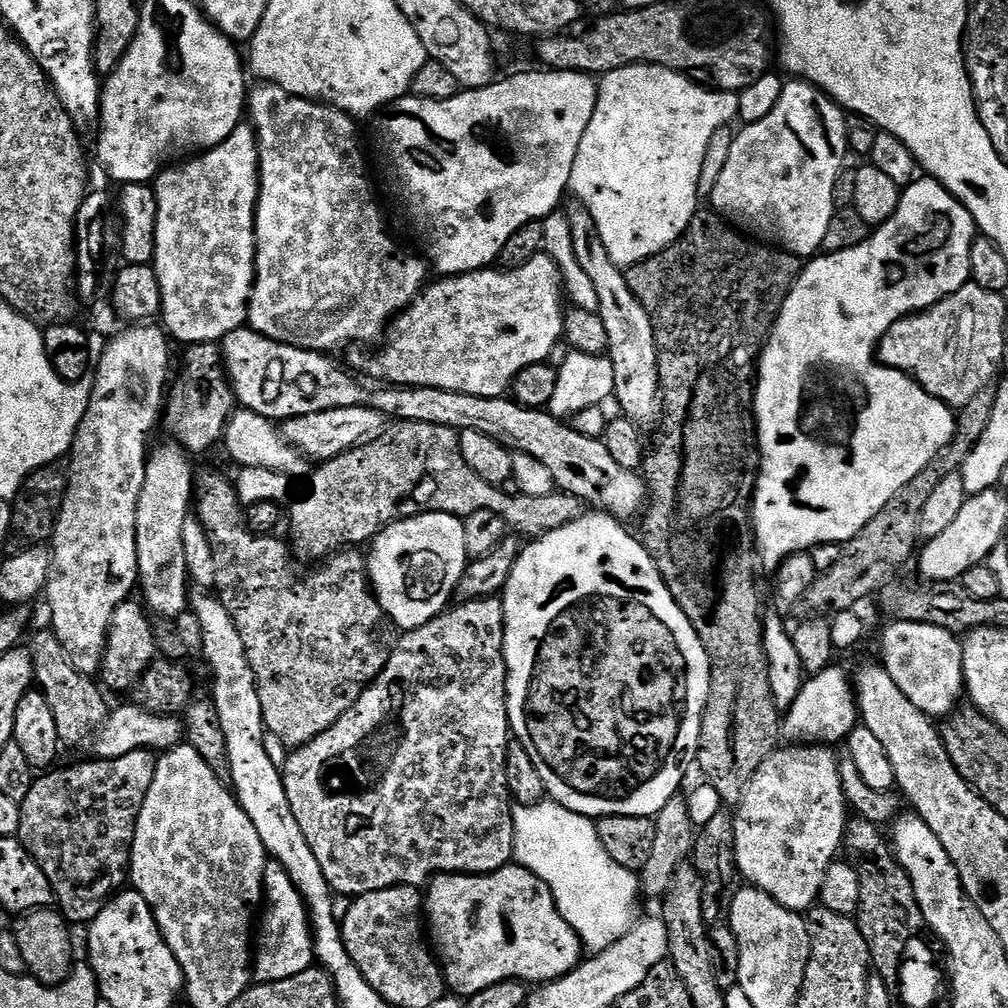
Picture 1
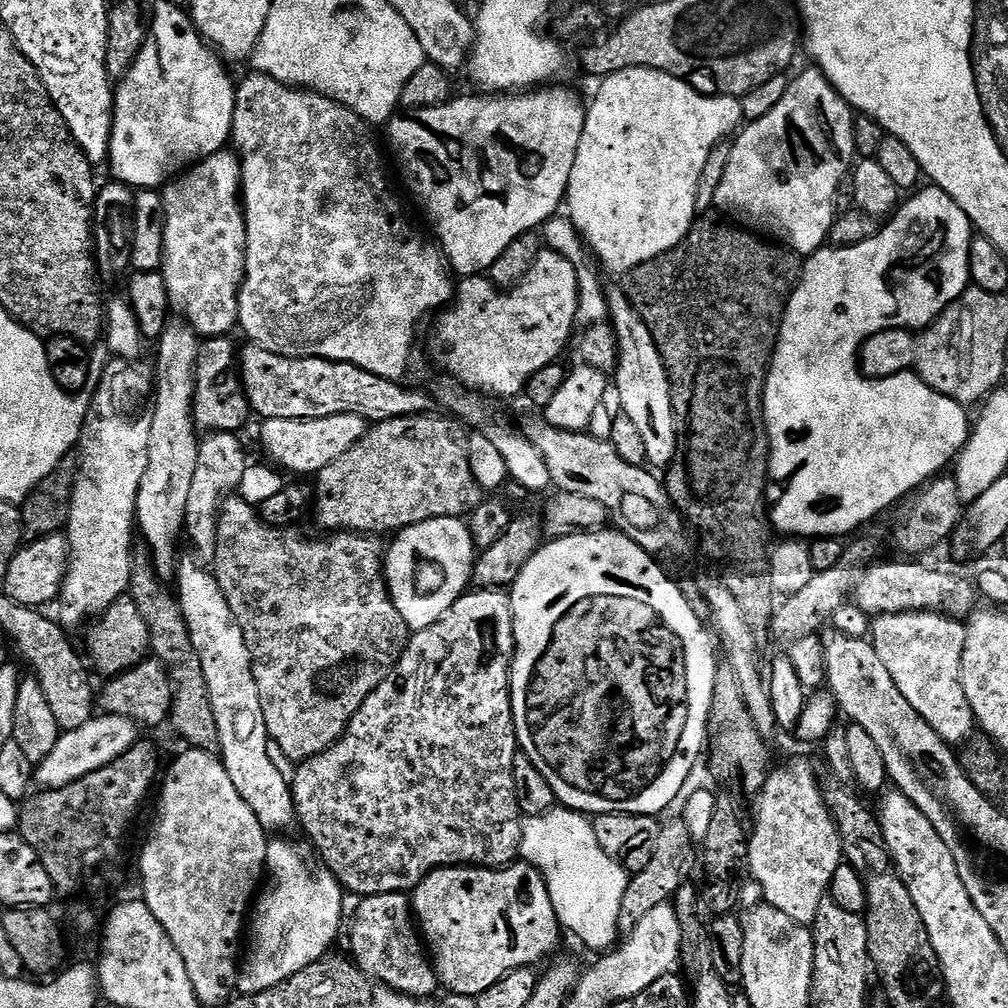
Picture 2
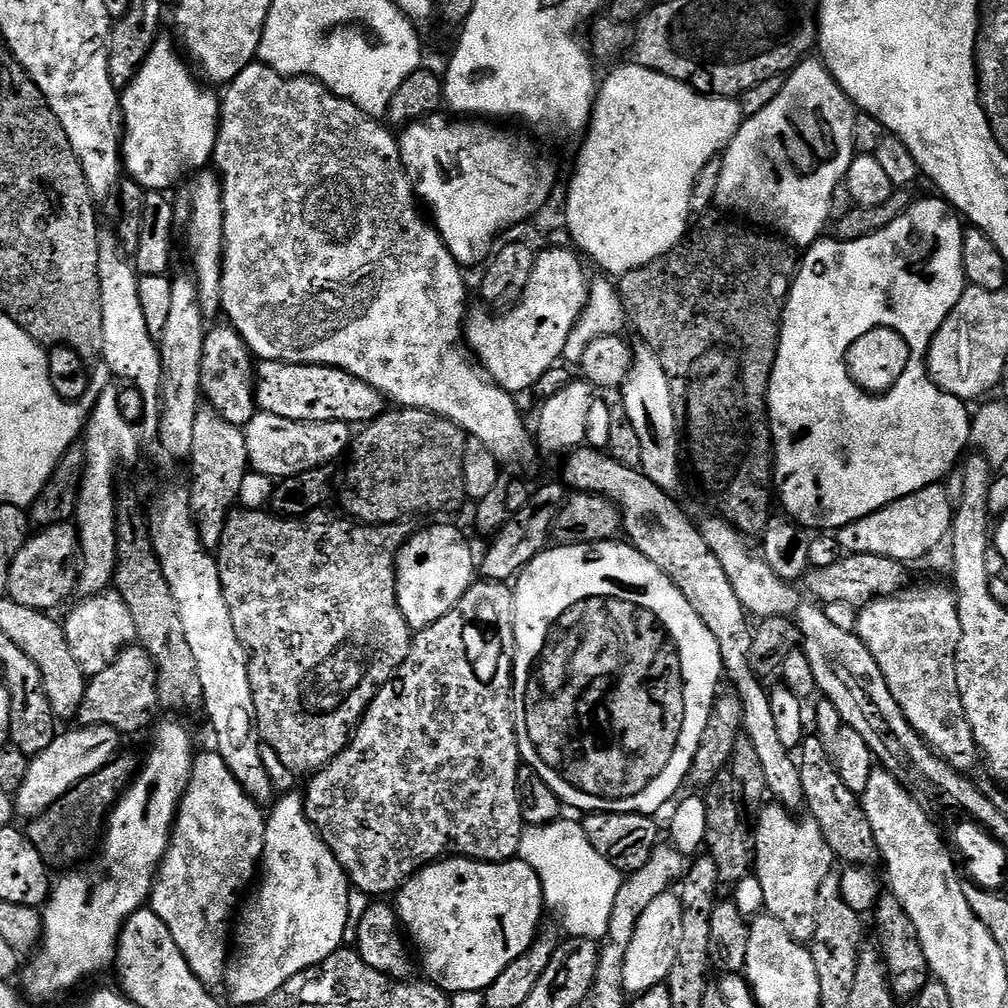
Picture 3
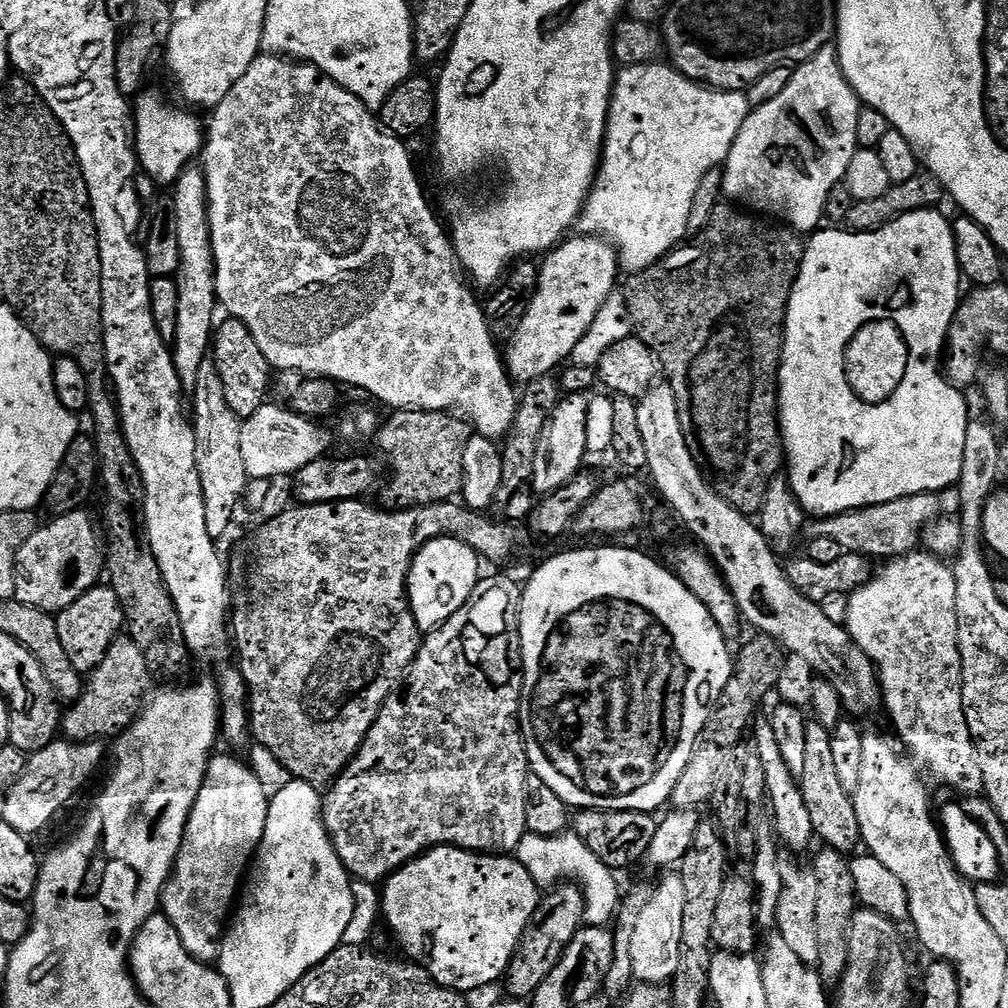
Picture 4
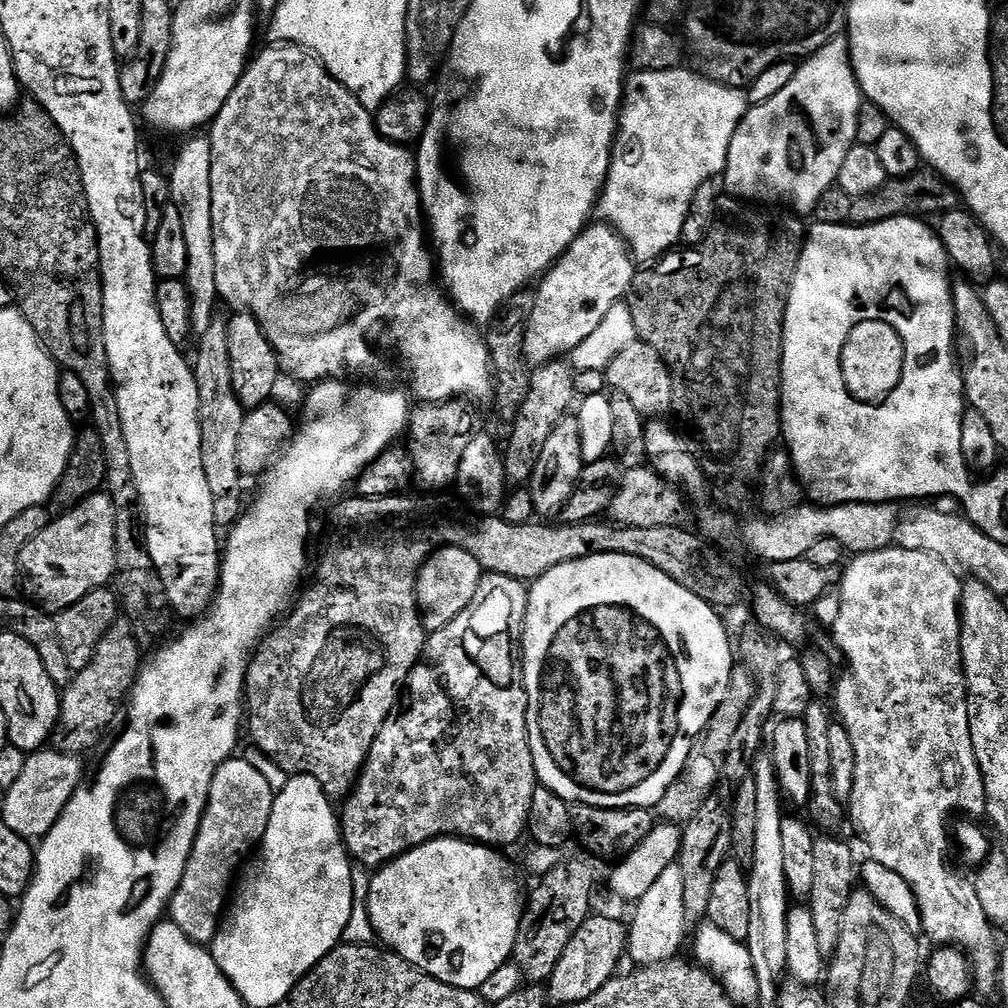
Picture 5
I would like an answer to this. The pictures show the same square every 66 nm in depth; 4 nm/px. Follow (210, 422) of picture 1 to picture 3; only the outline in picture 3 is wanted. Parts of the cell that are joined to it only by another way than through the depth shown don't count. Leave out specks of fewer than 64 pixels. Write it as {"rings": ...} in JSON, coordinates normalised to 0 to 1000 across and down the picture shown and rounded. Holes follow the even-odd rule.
{"rings":[[[225,319],[215,325],[207,324],[202,330],[202,354],[200,355],[201,392],[213,409],[218,410],[233,425],[241,425],[255,411],[254,361],[246,340],[236,327]]]}

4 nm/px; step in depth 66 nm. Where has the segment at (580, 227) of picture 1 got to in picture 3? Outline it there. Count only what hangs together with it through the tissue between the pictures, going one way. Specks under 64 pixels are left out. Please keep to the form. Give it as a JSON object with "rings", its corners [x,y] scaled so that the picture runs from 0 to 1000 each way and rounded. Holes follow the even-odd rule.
{"rings":[[[638,339],[629,345],[627,366],[617,386],[617,400],[625,421],[637,438],[637,458],[634,467],[645,474],[657,487],[667,490],[675,480],[675,456],[677,460],[677,430],[671,418],[667,398],[667,384],[661,367],[652,353],[650,344]]]}

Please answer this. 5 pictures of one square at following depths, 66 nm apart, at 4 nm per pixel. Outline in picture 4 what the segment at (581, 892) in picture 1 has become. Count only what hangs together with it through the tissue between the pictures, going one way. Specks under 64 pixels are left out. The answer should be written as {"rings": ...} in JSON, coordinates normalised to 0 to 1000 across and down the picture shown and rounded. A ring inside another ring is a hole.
{"rings":[[[564,823],[556,829],[535,829],[524,825],[510,849],[518,859],[522,859],[522,863],[526,863],[532,877],[552,879],[560,874],[570,875],[579,886],[577,906],[580,918],[599,919],[610,910],[617,890],[617,881],[611,878],[612,866],[602,861],[593,847],[589,847],[589,843],[585,843],[585,839],[581,839],[581,835],[571,829],[570,824]]]}

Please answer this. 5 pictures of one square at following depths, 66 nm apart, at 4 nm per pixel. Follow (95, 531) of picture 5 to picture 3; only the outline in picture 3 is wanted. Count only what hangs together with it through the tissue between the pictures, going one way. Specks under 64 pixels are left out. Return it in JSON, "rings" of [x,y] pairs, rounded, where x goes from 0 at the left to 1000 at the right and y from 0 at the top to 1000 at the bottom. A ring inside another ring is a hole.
{"rings":[[[70,519],[55,520],[37,527],[25,538],[22,546],[18,546],[10,562],[7,591],[18,597],[18,601],[30,601],[39,607],[56,605],[52,603],[76,586],[80,563],[79,530]]]}

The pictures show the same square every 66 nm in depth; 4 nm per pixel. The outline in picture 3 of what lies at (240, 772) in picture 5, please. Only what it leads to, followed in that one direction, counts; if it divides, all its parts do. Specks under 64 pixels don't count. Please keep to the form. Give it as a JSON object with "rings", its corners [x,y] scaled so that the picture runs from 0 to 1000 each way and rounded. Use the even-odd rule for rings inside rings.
{"rings":[[[207,744],[199,750],[197,747],[191,753],[190,768],[187,773],[186,782],[183,783],[183,791],[179,794],[179,803],[175,805],[171,830],[155,863],[149,900],[157,907],[157,911],[161,911],[161,915],[165,915],[188,962],[203,978],[221,977],[228,951],[228,930],[232,925],[232,914],[247,884],[246,876],[255,872],[256,858],[262,847],[263,816],[264,810],[259,799],[242,786],[242,781],[234,775],[232,768],[228,768],[217,746]]]}

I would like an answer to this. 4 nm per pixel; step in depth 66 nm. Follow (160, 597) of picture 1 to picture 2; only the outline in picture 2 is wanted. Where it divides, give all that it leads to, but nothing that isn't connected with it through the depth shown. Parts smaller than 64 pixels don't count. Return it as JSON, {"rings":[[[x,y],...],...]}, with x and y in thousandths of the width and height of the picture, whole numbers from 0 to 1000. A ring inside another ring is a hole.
{"rings":[[[178,320],[165,322],[154,342],[156,370],[153,373],[153,400],[149,405],[149,446],[145,470],[141,470],[141,482],[137,482],[135,495],[135,523],[138,531],[143,531],[142,539],[151,553],[155,568],[164,577],[175,570],[175,531],[183,528],[185,497],[188,481],[192,478],[198,445],[194,416],[190,414],[190,399],[199,334],[186,320]]]}

